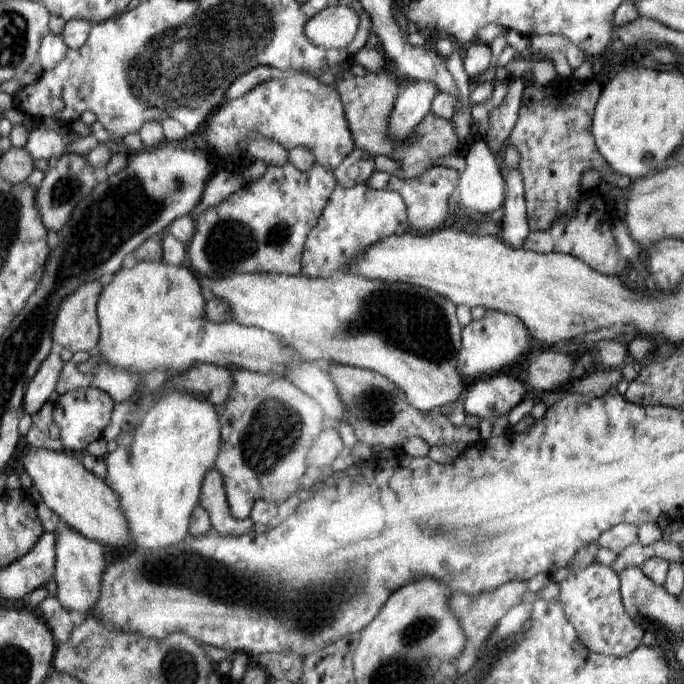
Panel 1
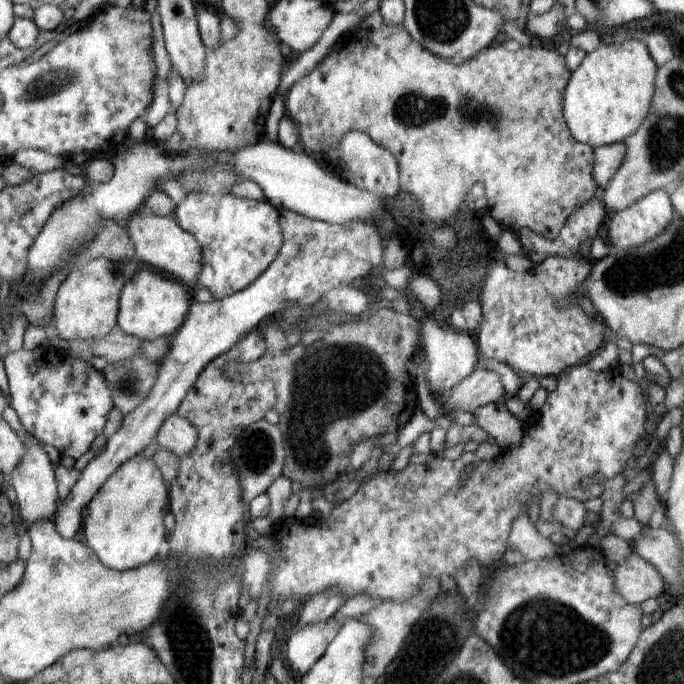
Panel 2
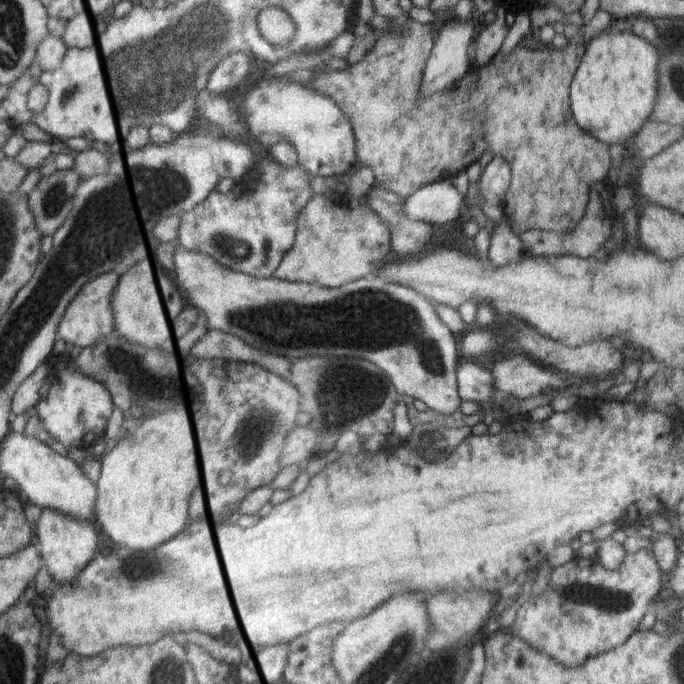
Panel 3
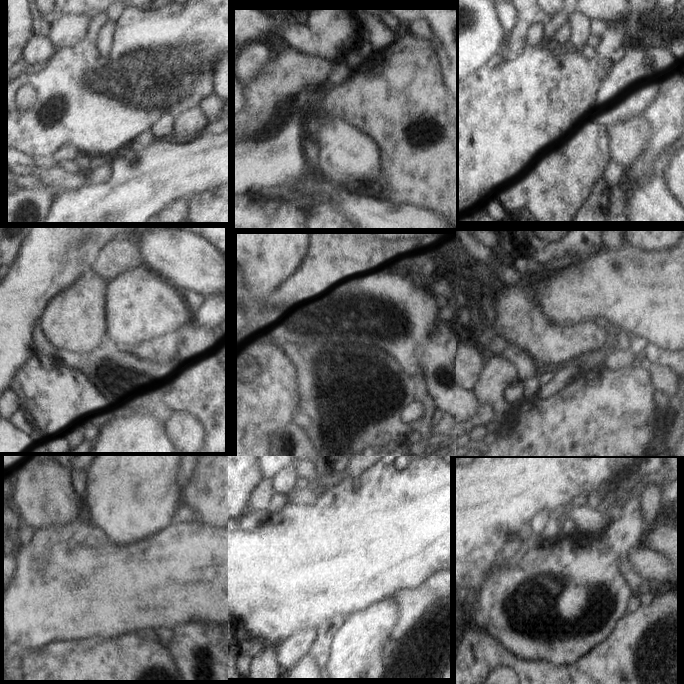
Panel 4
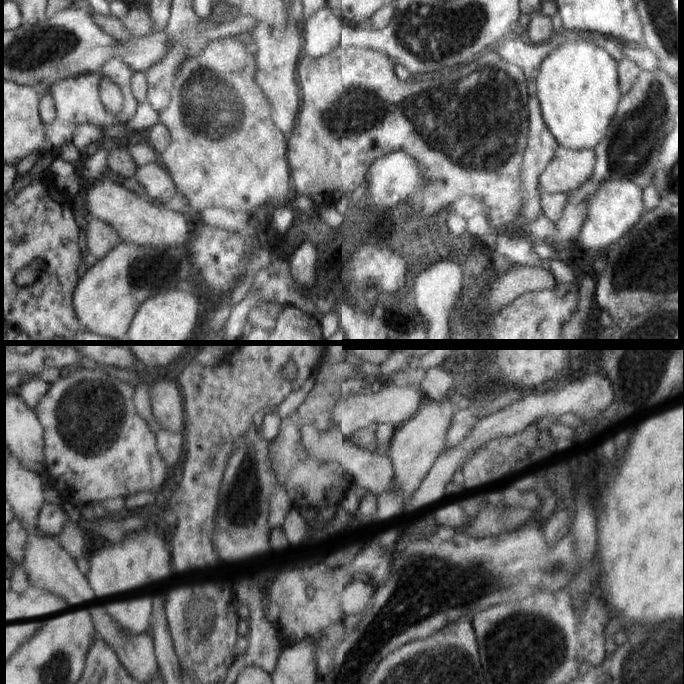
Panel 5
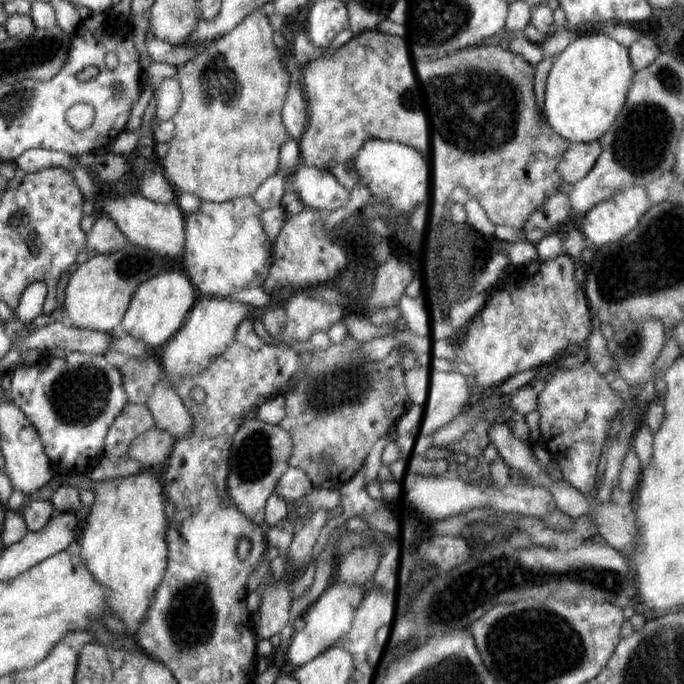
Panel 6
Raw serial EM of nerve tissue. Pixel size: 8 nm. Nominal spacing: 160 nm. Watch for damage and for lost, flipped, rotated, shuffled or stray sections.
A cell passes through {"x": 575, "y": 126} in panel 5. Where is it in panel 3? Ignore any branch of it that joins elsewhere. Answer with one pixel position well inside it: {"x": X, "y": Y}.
{"x": 614, "y": 86}

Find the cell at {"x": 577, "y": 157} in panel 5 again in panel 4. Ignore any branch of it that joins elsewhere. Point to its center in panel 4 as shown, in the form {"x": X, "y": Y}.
{"x": 626, "y": 141}

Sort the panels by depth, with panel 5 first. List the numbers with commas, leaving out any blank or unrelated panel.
5, 6, 2, 4, 3, 1

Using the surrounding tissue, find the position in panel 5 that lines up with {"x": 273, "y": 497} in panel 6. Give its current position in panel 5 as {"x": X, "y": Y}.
{"x": 277, "y": 532}

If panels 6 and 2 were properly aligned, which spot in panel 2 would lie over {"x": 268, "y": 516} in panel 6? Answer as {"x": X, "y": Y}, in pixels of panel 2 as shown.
{"x": 255, "y": 516}

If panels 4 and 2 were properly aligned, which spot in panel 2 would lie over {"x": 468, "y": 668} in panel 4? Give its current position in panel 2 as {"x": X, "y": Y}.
{"x": 477, "y": 683}

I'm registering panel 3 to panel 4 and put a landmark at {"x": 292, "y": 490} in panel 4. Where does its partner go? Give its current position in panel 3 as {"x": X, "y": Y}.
{"x": 286, "y": 490}

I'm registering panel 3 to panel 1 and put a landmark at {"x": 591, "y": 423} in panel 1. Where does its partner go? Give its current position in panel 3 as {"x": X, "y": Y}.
{"x": 589, "y": 440}

